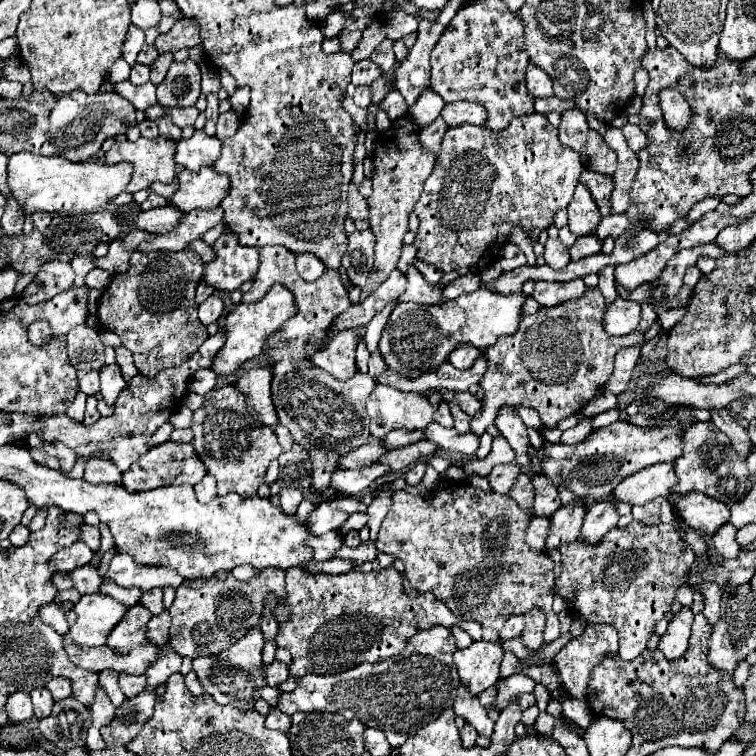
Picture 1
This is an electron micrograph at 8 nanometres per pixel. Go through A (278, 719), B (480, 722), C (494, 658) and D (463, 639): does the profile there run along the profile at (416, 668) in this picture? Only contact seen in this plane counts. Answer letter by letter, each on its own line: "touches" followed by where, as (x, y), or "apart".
A: touches (283, 711)
B: touches (455, 696)
C: touches (456, 666)
D: touches (454, 638)

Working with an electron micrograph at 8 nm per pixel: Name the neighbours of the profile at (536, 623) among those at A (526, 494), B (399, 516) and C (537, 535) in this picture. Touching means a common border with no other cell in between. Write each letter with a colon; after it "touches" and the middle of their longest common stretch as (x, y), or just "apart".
A: apart
B: touches (540, 609)
C: apart

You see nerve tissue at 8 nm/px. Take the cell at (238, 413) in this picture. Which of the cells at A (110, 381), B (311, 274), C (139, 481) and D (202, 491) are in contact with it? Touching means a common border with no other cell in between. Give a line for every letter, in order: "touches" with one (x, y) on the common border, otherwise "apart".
A: apart
B: apart
C: touches (199, 457)
D: touches (214, 481)

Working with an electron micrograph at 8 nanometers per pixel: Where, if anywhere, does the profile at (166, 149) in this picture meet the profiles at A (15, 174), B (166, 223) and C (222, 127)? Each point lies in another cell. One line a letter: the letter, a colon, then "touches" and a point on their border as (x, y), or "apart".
A: touches (118, 162)
B: apart
C: apart

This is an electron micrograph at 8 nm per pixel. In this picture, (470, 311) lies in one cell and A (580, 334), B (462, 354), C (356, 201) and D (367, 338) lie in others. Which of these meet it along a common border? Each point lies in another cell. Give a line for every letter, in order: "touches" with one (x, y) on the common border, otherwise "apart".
A: touches (504, 334)
B: touches (463, 345)
C: apart
D: touches (384, 326)

